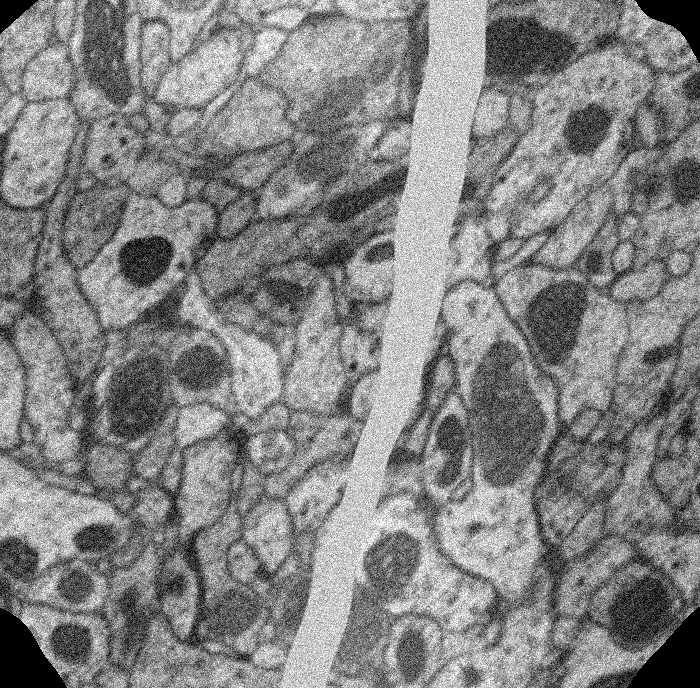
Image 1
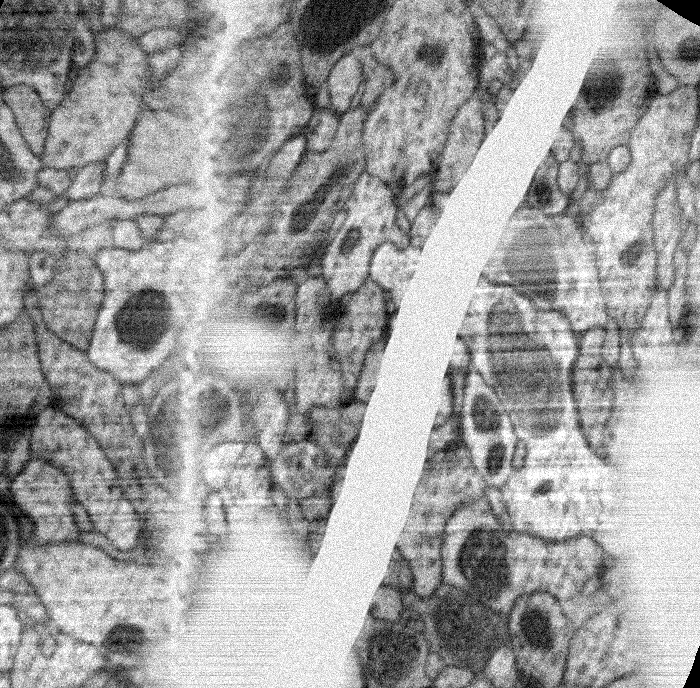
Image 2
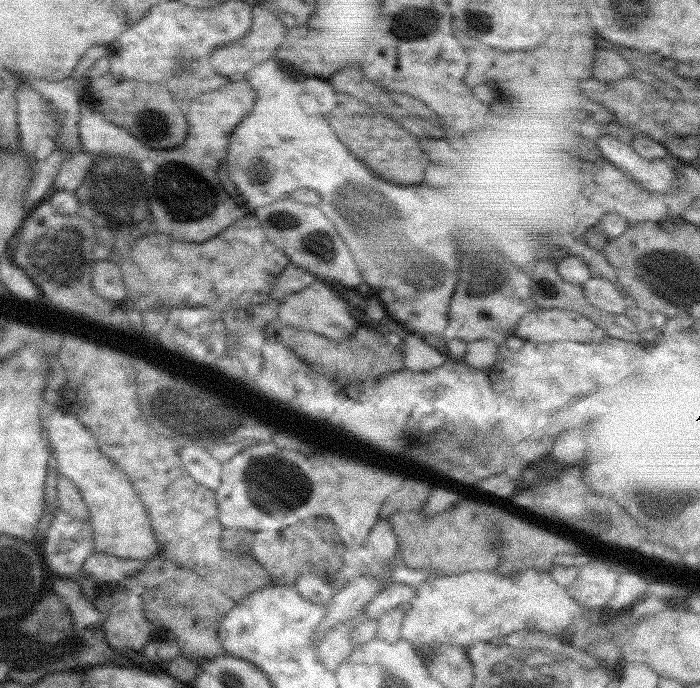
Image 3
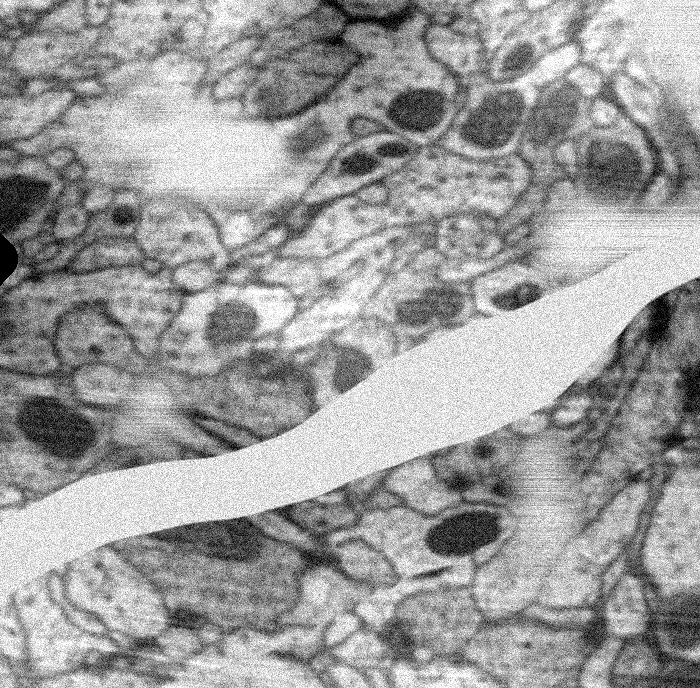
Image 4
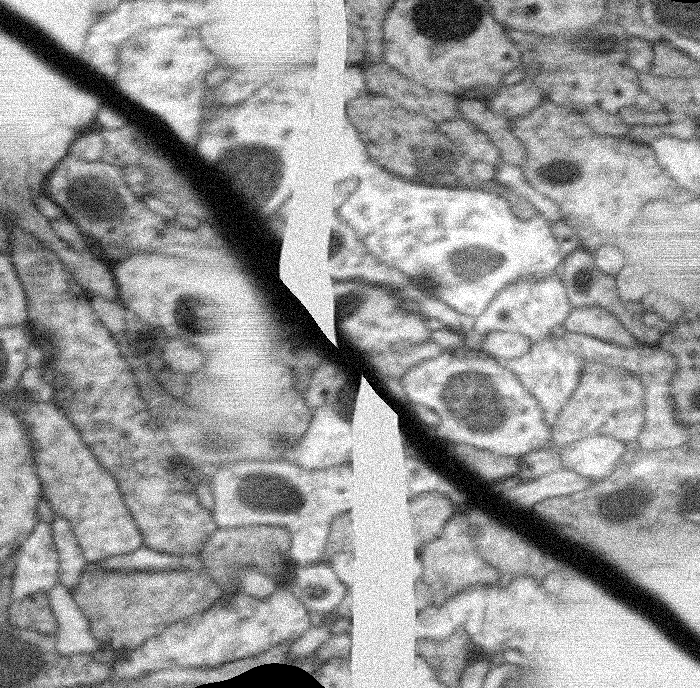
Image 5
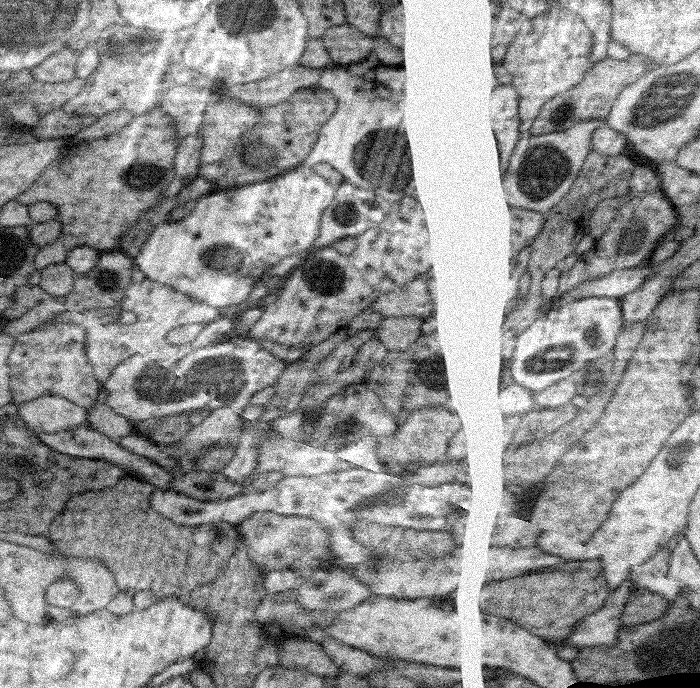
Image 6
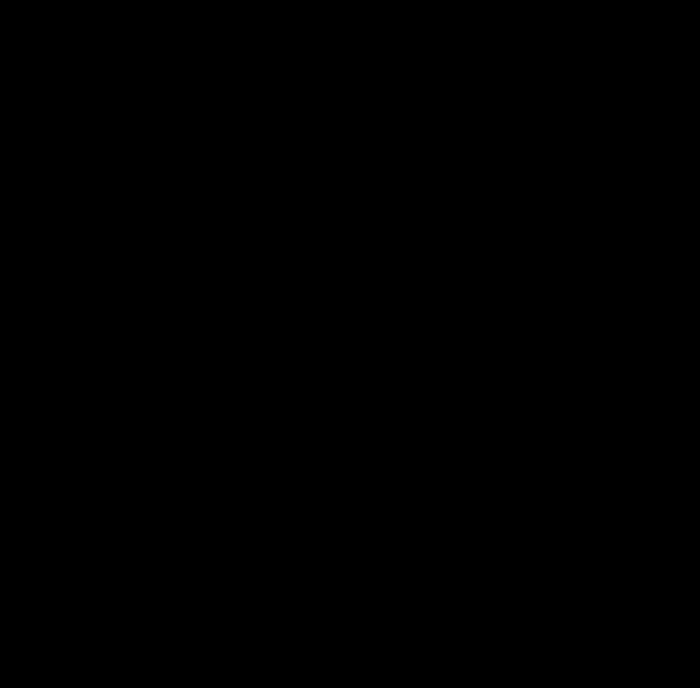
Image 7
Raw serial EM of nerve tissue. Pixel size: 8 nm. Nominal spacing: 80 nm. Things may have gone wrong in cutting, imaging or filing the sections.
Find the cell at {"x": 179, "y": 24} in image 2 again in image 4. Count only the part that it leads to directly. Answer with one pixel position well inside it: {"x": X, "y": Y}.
{"x": 179, "y": 643}

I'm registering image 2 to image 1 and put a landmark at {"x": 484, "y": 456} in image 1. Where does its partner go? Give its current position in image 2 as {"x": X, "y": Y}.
{"x": 522, "y": 420}

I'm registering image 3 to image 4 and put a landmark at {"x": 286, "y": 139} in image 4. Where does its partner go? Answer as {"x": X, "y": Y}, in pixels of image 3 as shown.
{"x": 386, "y": 212}

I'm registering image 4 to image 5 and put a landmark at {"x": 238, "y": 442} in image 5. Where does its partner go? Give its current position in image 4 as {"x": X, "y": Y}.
{"x": 497, "y": 488}

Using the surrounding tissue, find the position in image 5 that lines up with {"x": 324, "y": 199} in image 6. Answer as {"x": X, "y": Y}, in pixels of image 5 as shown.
{"x": 351, "y": 218}

